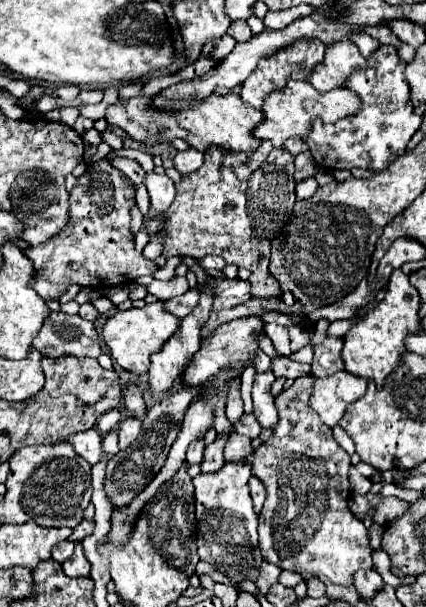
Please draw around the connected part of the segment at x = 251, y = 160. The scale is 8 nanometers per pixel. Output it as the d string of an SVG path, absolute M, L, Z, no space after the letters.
M271 142L259 144L257 150L251 152L223 152L219 146L209 146L205 154L205 162L199 170L183 176L175 184L175 200L167 210L165 222L165 238L163 238L163 256L175 254L191 254L201 260L207 254L217 254L225 258L227 264L235 264L239 268L251 270L251 296L255 298L273 298L281 294L279 282L271 278L269 272L269 244L271 238L279 236L279 230L291 218L291 210L295 204L295 180L293 180L293 156L285 148L275 148Z

